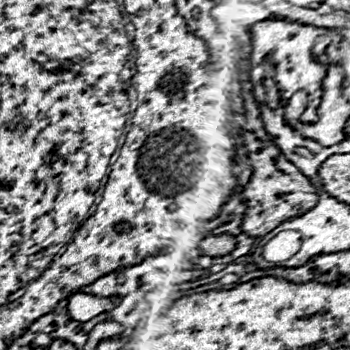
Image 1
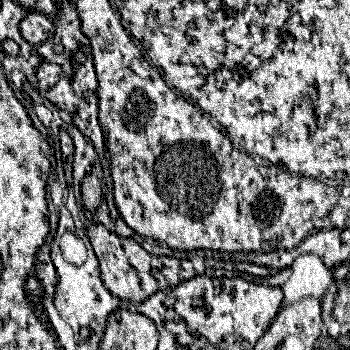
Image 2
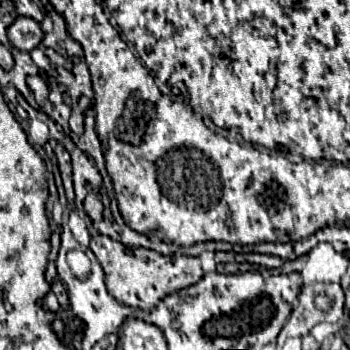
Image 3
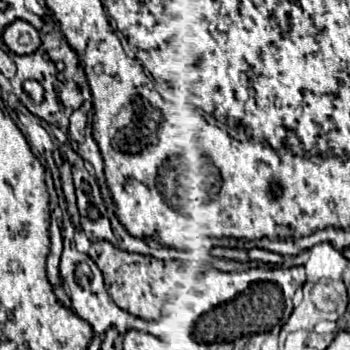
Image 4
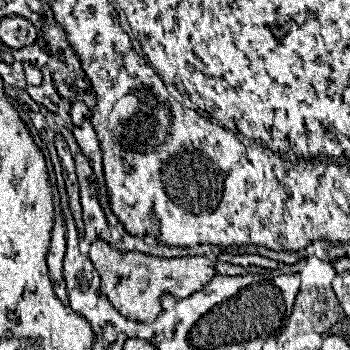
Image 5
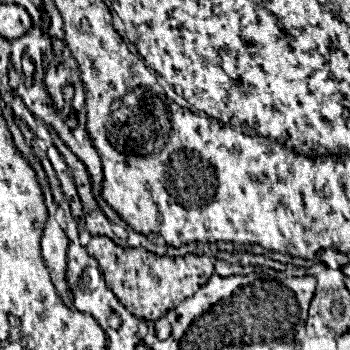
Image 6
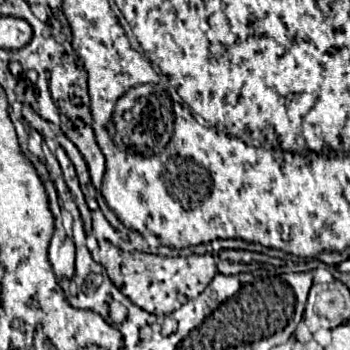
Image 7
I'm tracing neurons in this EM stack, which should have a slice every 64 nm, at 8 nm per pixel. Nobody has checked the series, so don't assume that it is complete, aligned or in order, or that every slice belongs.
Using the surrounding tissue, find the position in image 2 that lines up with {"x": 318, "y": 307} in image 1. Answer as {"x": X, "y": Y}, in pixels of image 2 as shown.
{"x": 3, "y": 266}

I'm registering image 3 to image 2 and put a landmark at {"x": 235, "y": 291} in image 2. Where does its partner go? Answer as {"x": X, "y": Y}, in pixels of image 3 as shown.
{"x": 249, "y": 284}

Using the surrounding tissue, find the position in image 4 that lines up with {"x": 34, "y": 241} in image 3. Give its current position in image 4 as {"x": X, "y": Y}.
{"x": 33, "y": 246}

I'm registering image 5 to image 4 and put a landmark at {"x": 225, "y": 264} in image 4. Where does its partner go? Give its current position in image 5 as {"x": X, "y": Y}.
{"x": 228, "y": 267}

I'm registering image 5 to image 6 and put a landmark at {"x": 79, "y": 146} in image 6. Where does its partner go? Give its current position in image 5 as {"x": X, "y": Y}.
{"x": 83, "y": 140}

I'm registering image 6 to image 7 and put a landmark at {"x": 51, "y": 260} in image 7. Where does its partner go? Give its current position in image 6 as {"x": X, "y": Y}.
{"x": 45, "y": 255}

